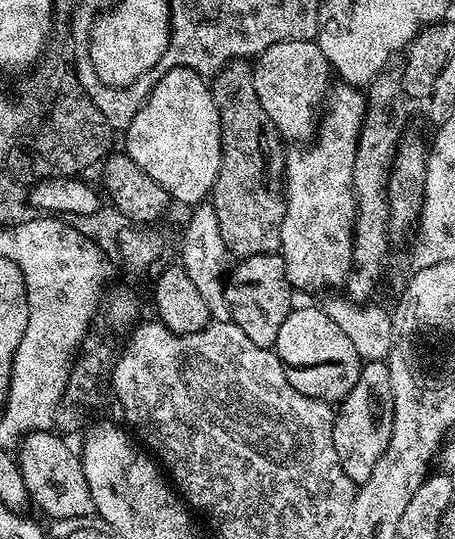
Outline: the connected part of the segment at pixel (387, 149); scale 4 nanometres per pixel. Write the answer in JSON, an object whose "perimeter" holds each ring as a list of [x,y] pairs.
{"perimeter":[[[388,67],[378,73],[365,89],[367,99],[364,125],[358,137],[358,147],[354,157],[354,189],[356,198],[356,219],[352,236],[352,269],[347,273],[343,291],[354,303],[368,304],[374,297],[375,289],[385,269],[385,257],[389,243],[385,233],[389,230],[390,209],[386,197],[390,164],[394,160],[406,130],[407,105],[409,99],[404,91],[402,72]]]}

